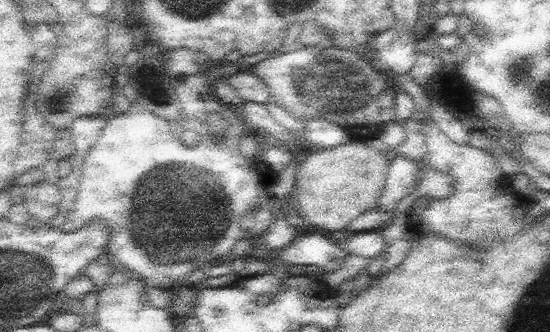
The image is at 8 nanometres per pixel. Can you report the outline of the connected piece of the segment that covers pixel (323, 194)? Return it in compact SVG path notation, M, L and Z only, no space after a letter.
M360 141L305 153L296 162L294 188L299 190L299 215L303 219L307 216L311 229L328 235L347 229L353 220L377 207L390 165L384 151Z

